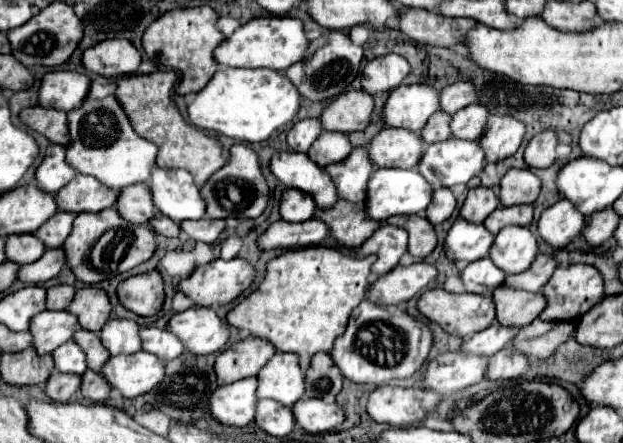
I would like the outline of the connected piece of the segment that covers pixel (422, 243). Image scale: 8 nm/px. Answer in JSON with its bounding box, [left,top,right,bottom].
[387,215,437,259]

